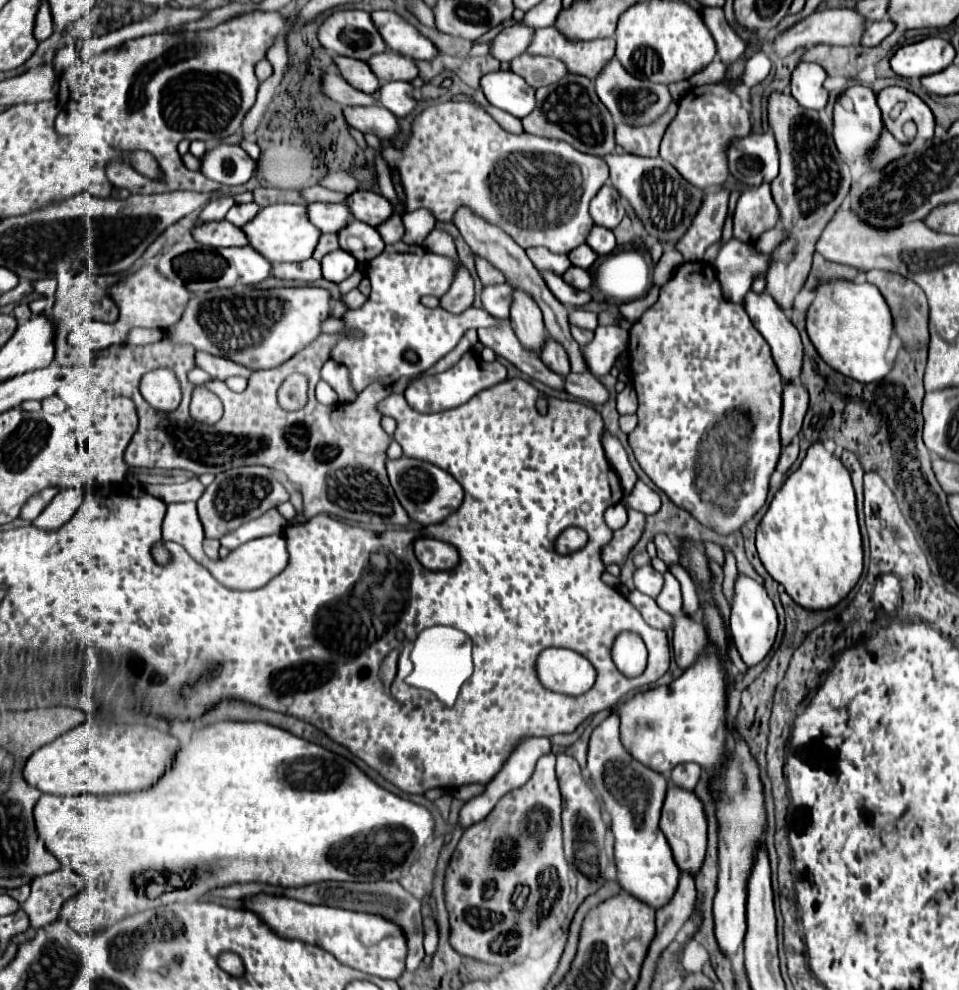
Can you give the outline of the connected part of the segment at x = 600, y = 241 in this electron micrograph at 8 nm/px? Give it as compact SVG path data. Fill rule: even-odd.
M594 225L594 227L592 227L592 231L588 233L586 243L588 243L600 257L612 253L614 247L616 247L614 233L612 233L610 229L606 229L606 227L600 227L600 225Z

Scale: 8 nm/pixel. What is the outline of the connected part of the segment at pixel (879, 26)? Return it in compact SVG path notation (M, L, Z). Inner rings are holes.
M890 19L874 21L874 23L866 29L866 33L864 33L864 37L862 37L862 45L868 45L868 47L878 45L878 43L880 43L884 37L888 37L894 29L896 29L896 25L894 25Z

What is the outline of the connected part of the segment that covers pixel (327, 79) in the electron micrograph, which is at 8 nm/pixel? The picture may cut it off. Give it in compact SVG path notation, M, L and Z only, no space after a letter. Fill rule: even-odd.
M328 67L326 73L322 75L322 93L328 99L340 103L342 107L346 107L346 105L376 105L376 95L368 95L368 93L362 93L362 91L350 87L334 67Z

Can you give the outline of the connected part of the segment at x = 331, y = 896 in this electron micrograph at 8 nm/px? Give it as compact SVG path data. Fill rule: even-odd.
M324 881L324 883L312 883L306 887L274 887L274 885L266 885L266 883L232 883L220 889L210 891L208 895L218 897L218 899L242 899L248 895L256 895L256 893L274 893L274 895L286 895L286 897L294 897L298 901L306 901L306 903L314 903L314 905L328 905L328 907L340 907L340 909L348 909L348 911L360 911L360 913L372 913L372 915L380 915L392 923L396 923L404 937L406 937L406 945L408 945L408 957L406 957L406 969L414 971L420 961L424 959L424 947L422 947L422 939L424 939L424 929L422 929L422 915L420 915L420 905L422 901L416 899L414 895L410 895L400 883L396 881L376 881L376 883L340 883L340 881Z

